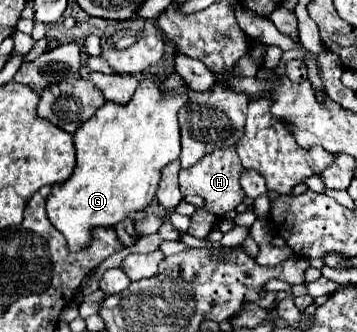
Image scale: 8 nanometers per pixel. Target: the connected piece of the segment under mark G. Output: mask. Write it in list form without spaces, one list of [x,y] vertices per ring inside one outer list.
[[[146,77],[124,109],[108,101],[80,125],[74,137],[74,173],[68,181],[54,185],[46,197],[48,219],[66,237],[72,253],[92,243],[92,231],[96,227],[114,227],[130,213],[144,211],[152,203],[164,165],[180,157],[176,113],[186,101],[186,95],[164,93],[160,81]]]

